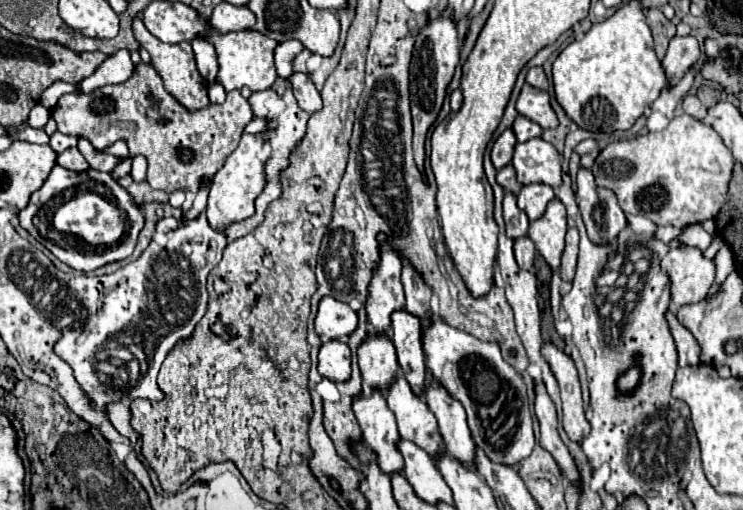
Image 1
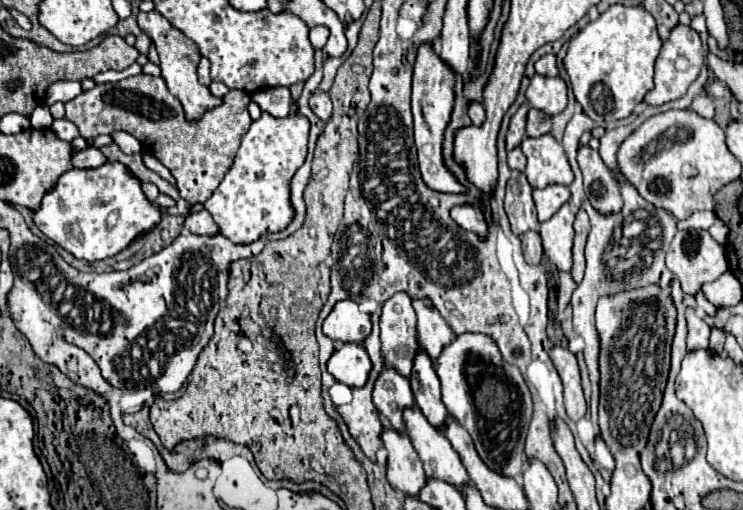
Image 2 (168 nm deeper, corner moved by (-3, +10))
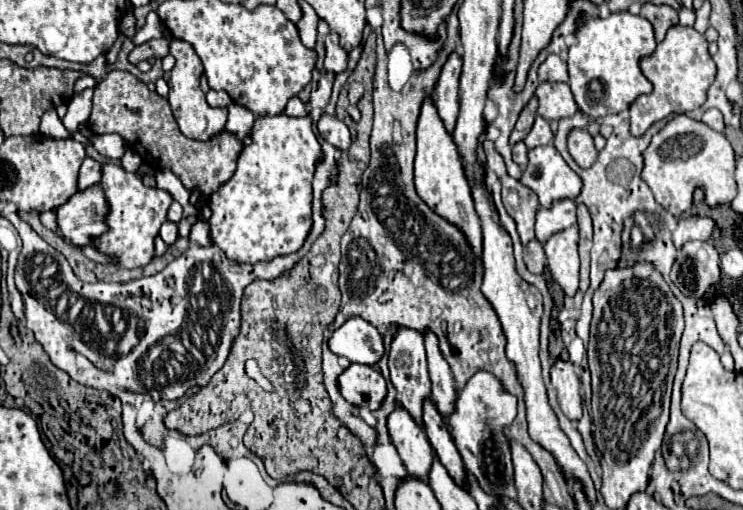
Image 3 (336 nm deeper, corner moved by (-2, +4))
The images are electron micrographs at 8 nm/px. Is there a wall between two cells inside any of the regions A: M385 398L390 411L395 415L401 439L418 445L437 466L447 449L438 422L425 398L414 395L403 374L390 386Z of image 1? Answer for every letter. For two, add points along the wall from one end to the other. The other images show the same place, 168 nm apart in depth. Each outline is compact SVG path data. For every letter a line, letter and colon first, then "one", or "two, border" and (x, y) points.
A: one

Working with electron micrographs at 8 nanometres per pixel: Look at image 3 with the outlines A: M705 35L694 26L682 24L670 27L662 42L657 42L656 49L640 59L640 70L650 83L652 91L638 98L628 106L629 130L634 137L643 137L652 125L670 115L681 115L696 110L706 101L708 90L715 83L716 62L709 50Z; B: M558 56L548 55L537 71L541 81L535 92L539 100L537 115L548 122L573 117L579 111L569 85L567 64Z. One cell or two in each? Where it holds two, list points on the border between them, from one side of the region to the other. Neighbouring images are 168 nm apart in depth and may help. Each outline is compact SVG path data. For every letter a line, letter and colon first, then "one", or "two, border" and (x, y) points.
A: one
B: two, border (541, 82), (545, 80), (568, 82)

